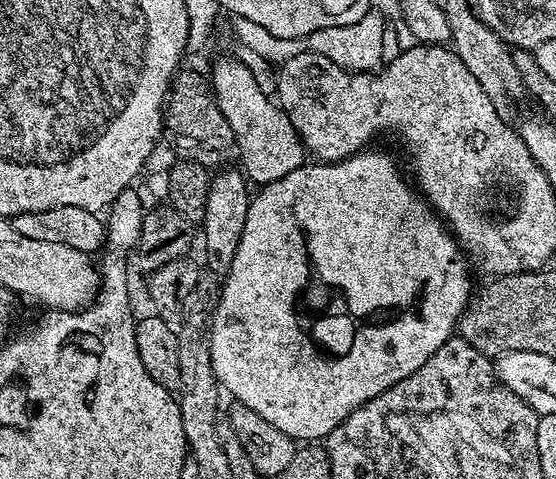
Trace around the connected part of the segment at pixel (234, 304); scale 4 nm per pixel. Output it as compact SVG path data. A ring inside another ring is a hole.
M364 150L344 160L305 162L297 170L293 170L293 174L285 174L285 178L277 178L277 182L269 182L268 184L262 185L262 187L252 195L249 214L245 214L245 230L241 230L241 242L237 242L237 254L233 254L233 266L229 266L229 274L222 277L221 287L217 292L218 304L215 307L214 316L211 318L211 348L213 370L221 385L222 391L224 393L232 392L232 394L235 395L232 397L234 397L238 403L249 406L249 410L254 410L256 414L261 414L261 418L265 418L265 422L273 422L273 426L277 426L277 430L289 434L292 440L296 442L322 441L333 430L337 430L337 426L341 426L341 422L345 418L349 418L349 414L353 410L357 410L365 402L369 402L369 398L377 398L377 394L389 390L389 386L401 382L401 378L409 378L409 374L413 374L413 370L421 370L421 366L425 366L425 362L429 362L429 358L433 358L433 354L437 354L439 347L456 331L459 316L465 310L467 301L470 300L473 295L471 280L467 277L469 261L463 249L460 248L455 240L455 237L451 235L447 225L435 215L426 199L413 191L408 177L406 175L403 177L402 174L399 173L399 168L395 165L393 157L386 156L383 152L371 151L372 150Z

